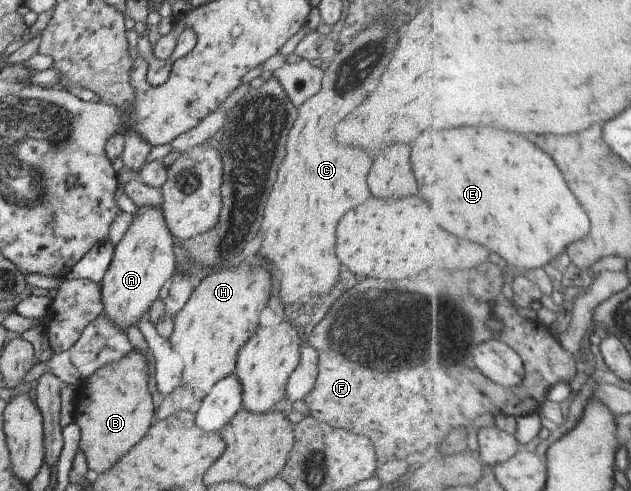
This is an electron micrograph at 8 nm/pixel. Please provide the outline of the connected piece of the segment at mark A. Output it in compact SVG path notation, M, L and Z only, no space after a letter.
M142 205L131 215L131 223L112 249L112 256L102 277L100 299L103 313L125 333L125 328L135 322L151 301L158 298L161 285L173 273L176 260L173 258L174 240L166 228L162 210L155 206Z

